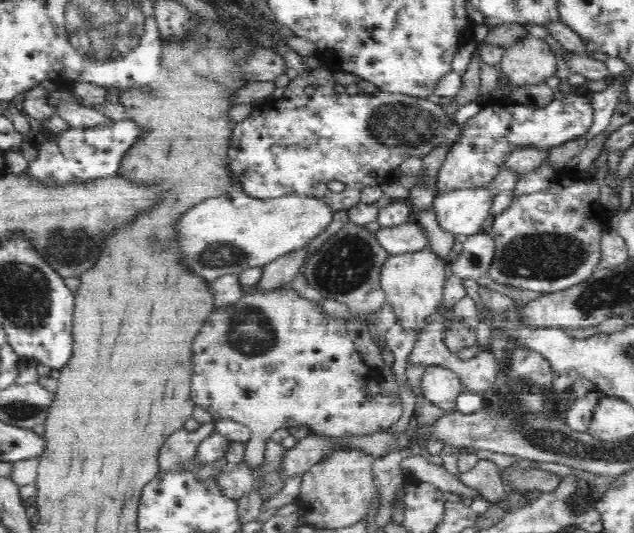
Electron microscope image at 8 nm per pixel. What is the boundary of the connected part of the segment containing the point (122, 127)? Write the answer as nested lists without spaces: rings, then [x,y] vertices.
[[[112,120],[111,124],[101,124],[95,128],[69,129],[61,133],[49,131],[47,140],[37,147],[37,157],[28,162],[27,171],[22,176],[37,176],[37,180],[57,180],[57,184],[69,184],[97,180],[118,173],[123,155],[143,136],[135,121]]]

